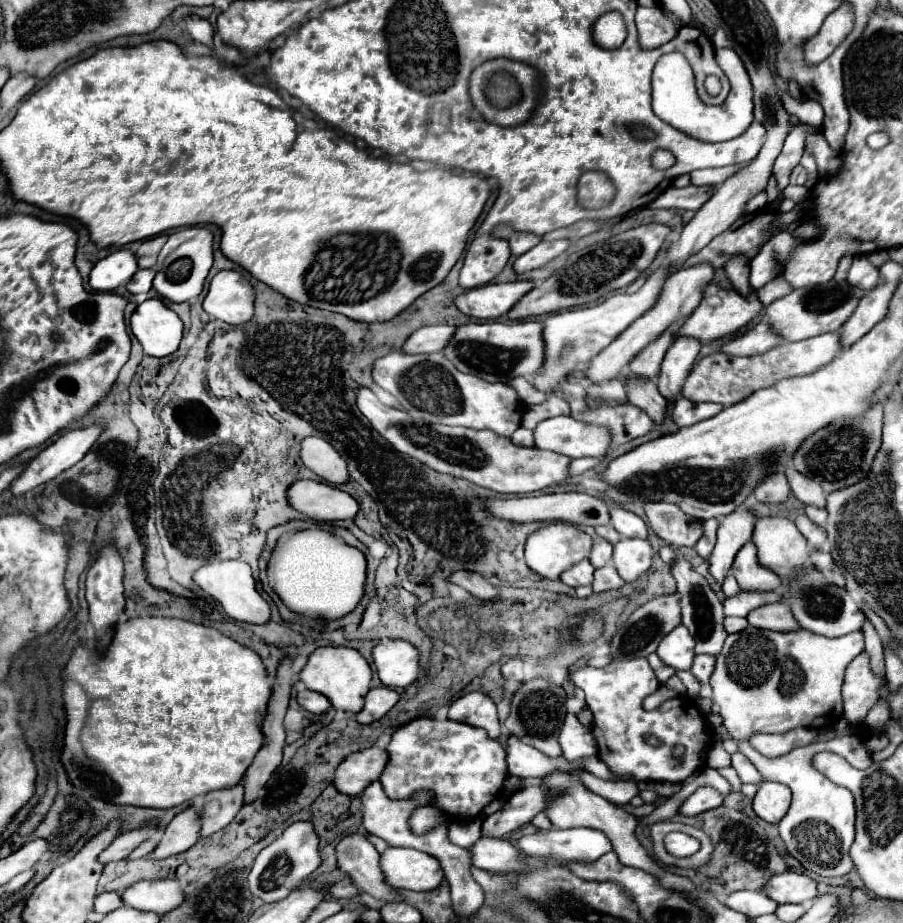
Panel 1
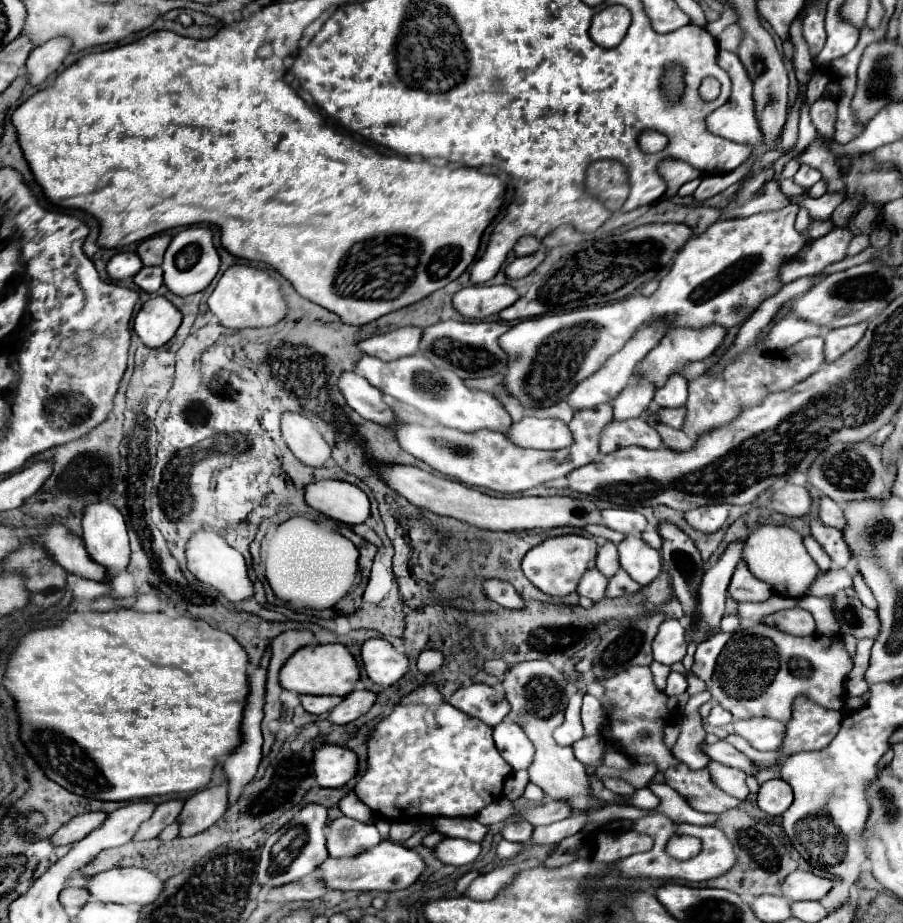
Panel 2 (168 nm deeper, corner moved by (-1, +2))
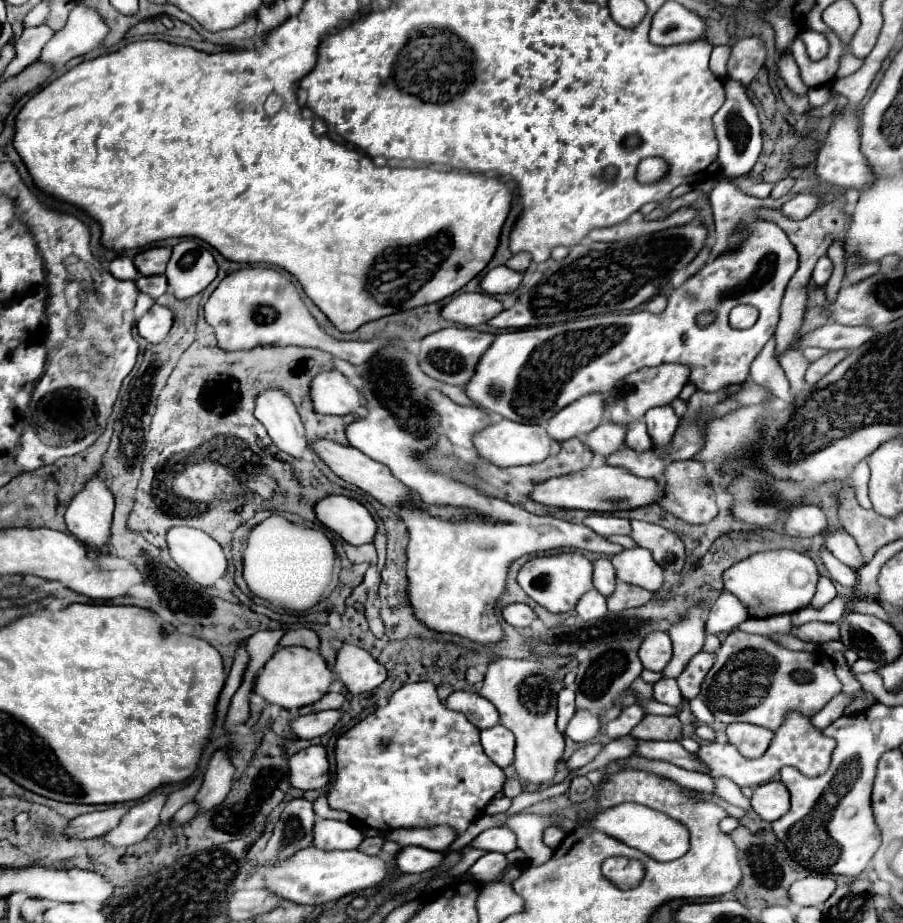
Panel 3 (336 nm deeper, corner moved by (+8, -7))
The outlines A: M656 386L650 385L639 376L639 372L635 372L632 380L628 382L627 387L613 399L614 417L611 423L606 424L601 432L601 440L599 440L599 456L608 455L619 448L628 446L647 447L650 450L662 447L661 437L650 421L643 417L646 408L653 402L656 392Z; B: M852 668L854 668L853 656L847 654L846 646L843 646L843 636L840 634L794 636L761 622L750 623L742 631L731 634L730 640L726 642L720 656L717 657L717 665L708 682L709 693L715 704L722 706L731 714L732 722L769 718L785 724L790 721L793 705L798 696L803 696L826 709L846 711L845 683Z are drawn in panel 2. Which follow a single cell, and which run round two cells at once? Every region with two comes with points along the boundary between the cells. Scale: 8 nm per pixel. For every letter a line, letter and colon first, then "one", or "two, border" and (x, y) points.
A: two, border (642, 416), (626, 418), (620, 421), (617, 419), (613, 420)
B: one

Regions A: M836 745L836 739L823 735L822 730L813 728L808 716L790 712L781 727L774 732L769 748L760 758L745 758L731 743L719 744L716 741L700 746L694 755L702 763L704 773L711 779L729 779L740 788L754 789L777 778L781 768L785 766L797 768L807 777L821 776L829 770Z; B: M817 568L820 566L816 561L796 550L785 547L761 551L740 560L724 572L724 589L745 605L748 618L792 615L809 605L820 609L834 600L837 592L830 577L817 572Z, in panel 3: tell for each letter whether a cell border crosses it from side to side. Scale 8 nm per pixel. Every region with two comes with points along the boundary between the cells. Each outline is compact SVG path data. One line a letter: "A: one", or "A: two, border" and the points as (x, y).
A: one
B: two, border (821, 574), (818, 577), (810, 604)

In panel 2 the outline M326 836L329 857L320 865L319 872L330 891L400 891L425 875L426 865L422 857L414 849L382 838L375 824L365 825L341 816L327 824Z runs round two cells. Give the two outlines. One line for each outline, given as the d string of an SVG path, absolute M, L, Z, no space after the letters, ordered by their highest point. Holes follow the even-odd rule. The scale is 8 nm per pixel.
M346 816L329 822L326 836L329 857L334 859L358 856L384 840L375 824L365 825Z
M384 839L376 847L372 846L368 848L368 851L362 852L358 856L345 859L328 857L320 865L319 872L323 877L323 883L330 891L376 891L380 893L382 891L391 892L407 889L407 887L416 883L421 876L425 875L426 865L424 864L422 857L414 849Z

